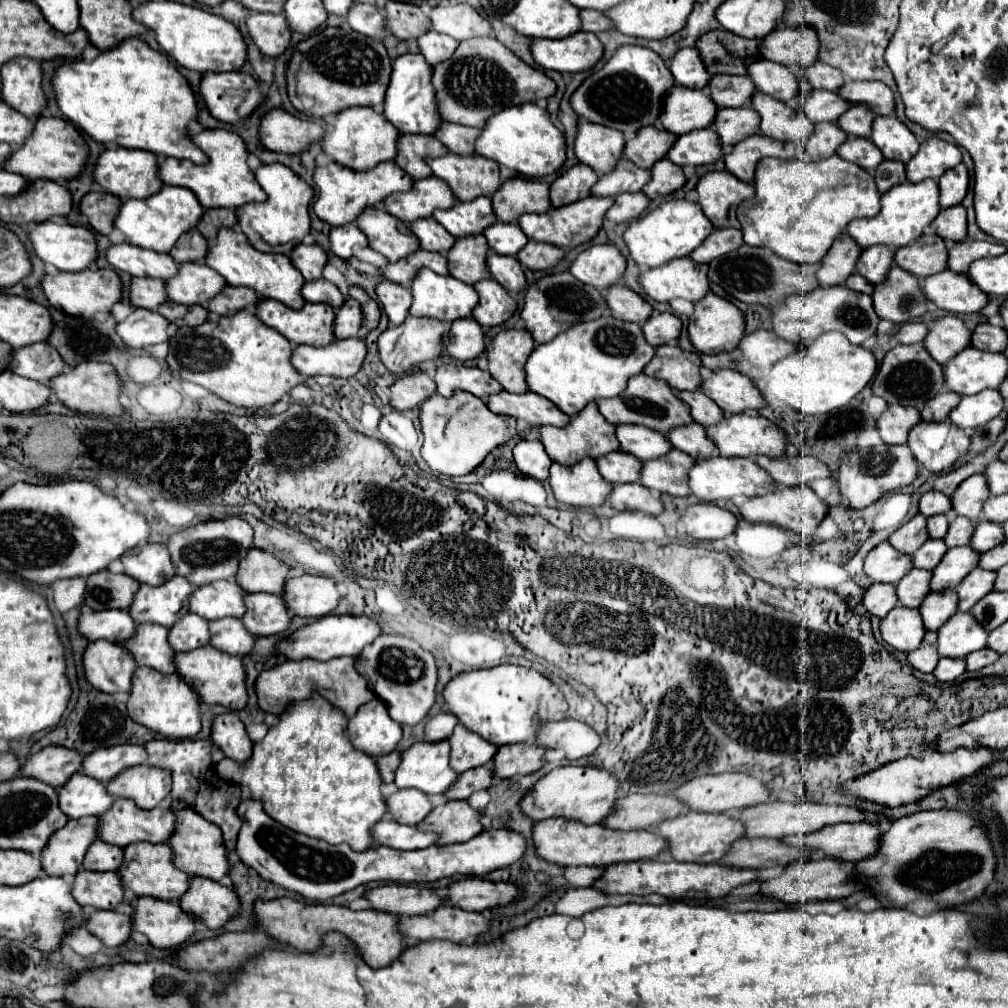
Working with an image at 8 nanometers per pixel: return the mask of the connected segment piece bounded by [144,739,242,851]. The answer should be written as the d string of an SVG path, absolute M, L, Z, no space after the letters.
M160 739L150 741L144 745L148 751L148 763L166 769L172 773L172 791L168 801L172 799L184 799L196 813L200 813L204 819L216 823L224 833L224 843L228 851L236 847L236 835L242 827L240 817L236 815L236 807L240 803L240 787L232 781L224 781L214 773L214 763L210 759L210 747L212 741L200 741L200 739Z

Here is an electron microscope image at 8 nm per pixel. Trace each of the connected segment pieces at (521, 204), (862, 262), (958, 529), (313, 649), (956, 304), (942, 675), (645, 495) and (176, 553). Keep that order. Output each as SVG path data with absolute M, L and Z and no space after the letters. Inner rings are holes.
M524 177L504 181L496 193L492 193L492 209L500 221L516 221L524 213L548 211L548 185Z
M872 245L868 249L862 251L858 263L856 263L856 271L868 279L870 283L880 283L884 281L884 275L888 273L888 267L892 267L894 263L894 249L886 247L886 245Z
M954 519L948 527L948 533L944 535L944 543L948 547L958 547L958 545L968 545L968 539L972 535L972 523L970 519Z
M326 615L322 619L316 619L314 623L294 631L288 639L278 643L278 651L286 657L286 659L304 659L304 657L312 657L318 661L330 661L334 657L358 657L362 653L362 649L370 643L374 643L374 639L382 635L380 625L370 619L370 617L352 617L352 615Z
M954 271L926 277L920 289L928 301L950 313L976 313L988 303L988 295L984 295L966 275Z
M942 657L936 665L936 669L932 671L932 675L938 681L954 681L958 679L962 673L966 671L964 667L964 659L950 659L950 657Z
M624 483L624 485L614 485L608 503L616 511L644 511L648 515L660 515L662 513L662 503L658 495L650 493L640 483Z
M226 517L218 521L198 523L184 531L178 531L170 537L170 555L176 569L176 575L188 577L192 585L210 585L220 579L234 579L240 561L252 549L252 527L242 517Z

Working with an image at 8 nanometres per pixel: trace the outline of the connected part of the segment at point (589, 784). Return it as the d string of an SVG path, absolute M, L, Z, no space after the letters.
M576 765L556 767L532 787L532 791L522 799L520 807L534 821L564 817L564 819L580 819L582 823L594 825L602 823L614 811L618 789L620 783L610 771L598 767L576 767Z

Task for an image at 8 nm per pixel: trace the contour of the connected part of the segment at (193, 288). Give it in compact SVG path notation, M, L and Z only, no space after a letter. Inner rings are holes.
M182 263L178 265L178 273L170 277L164 285L166 295L172 303L206 305L208 299L218 295L218 291L226 283L204 263Z

